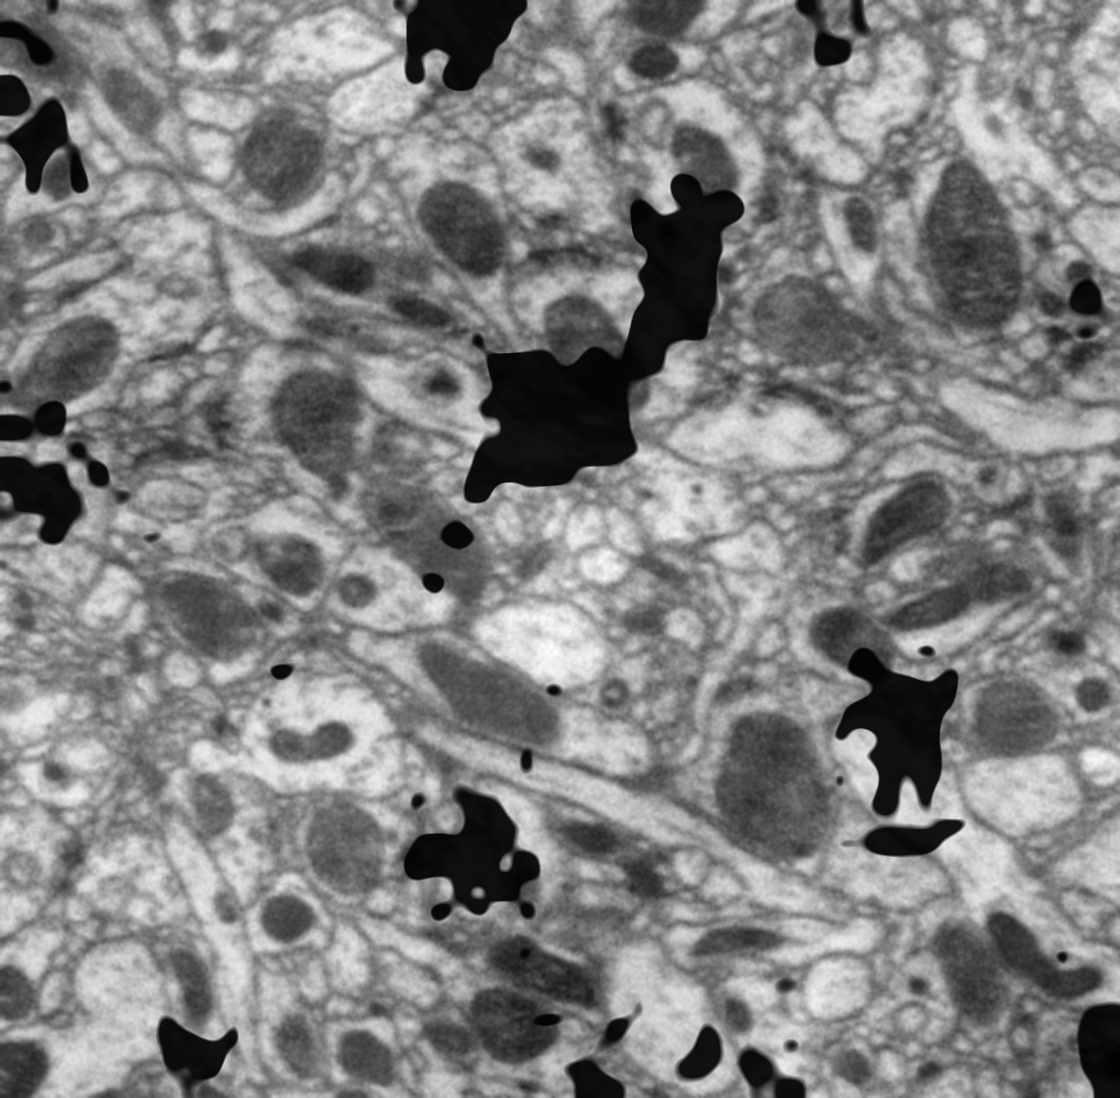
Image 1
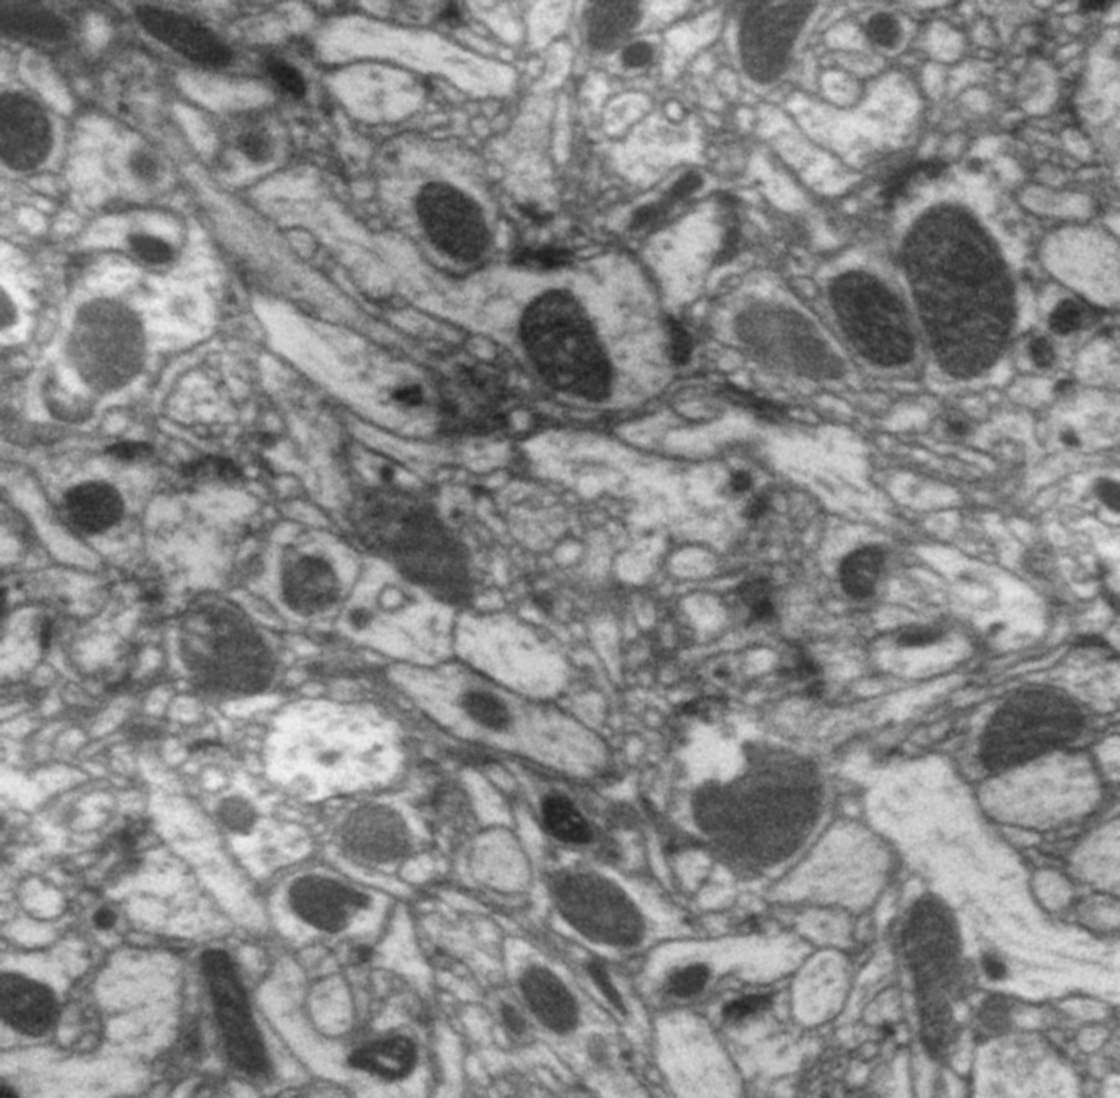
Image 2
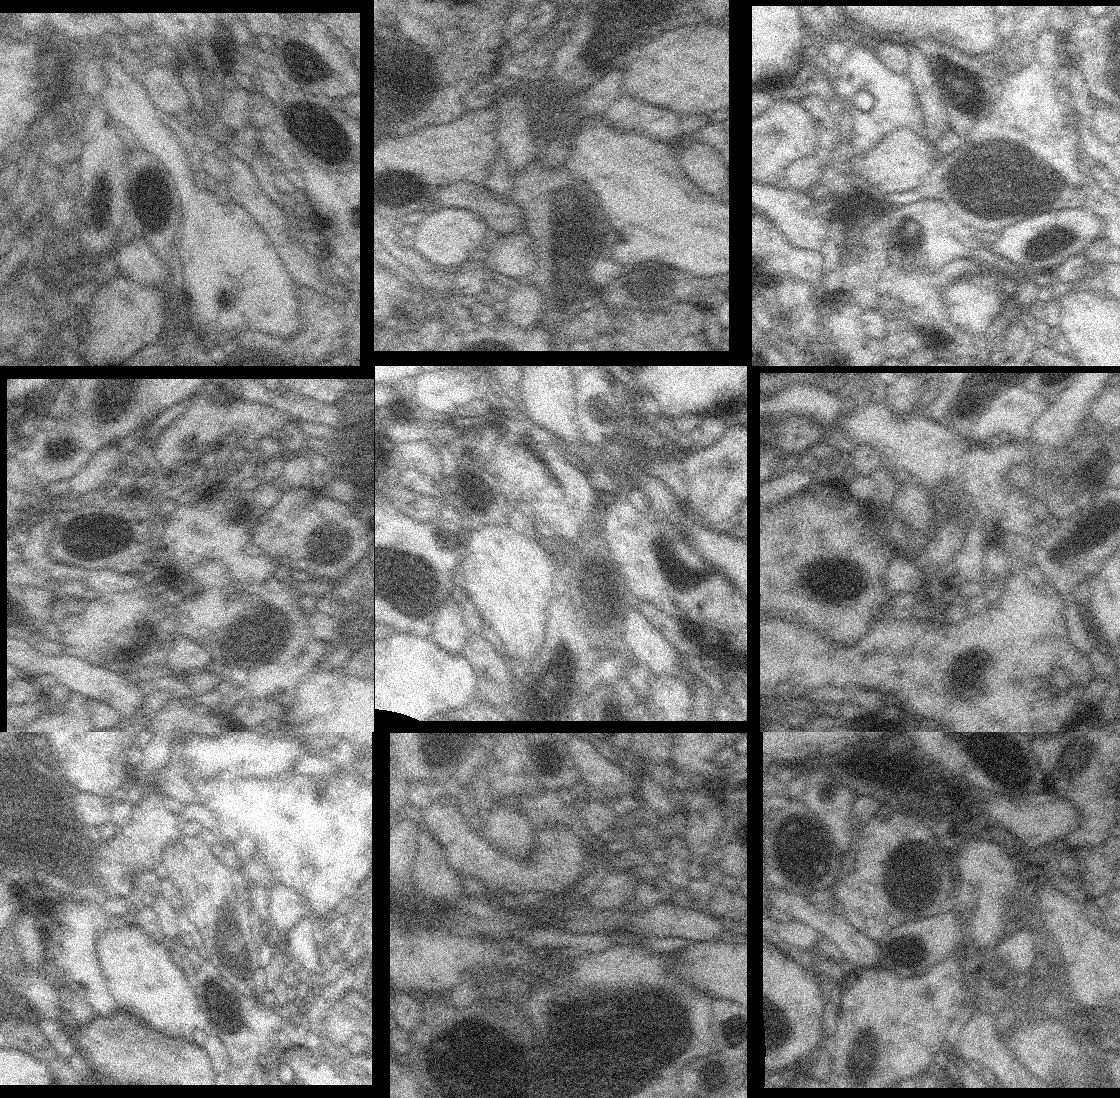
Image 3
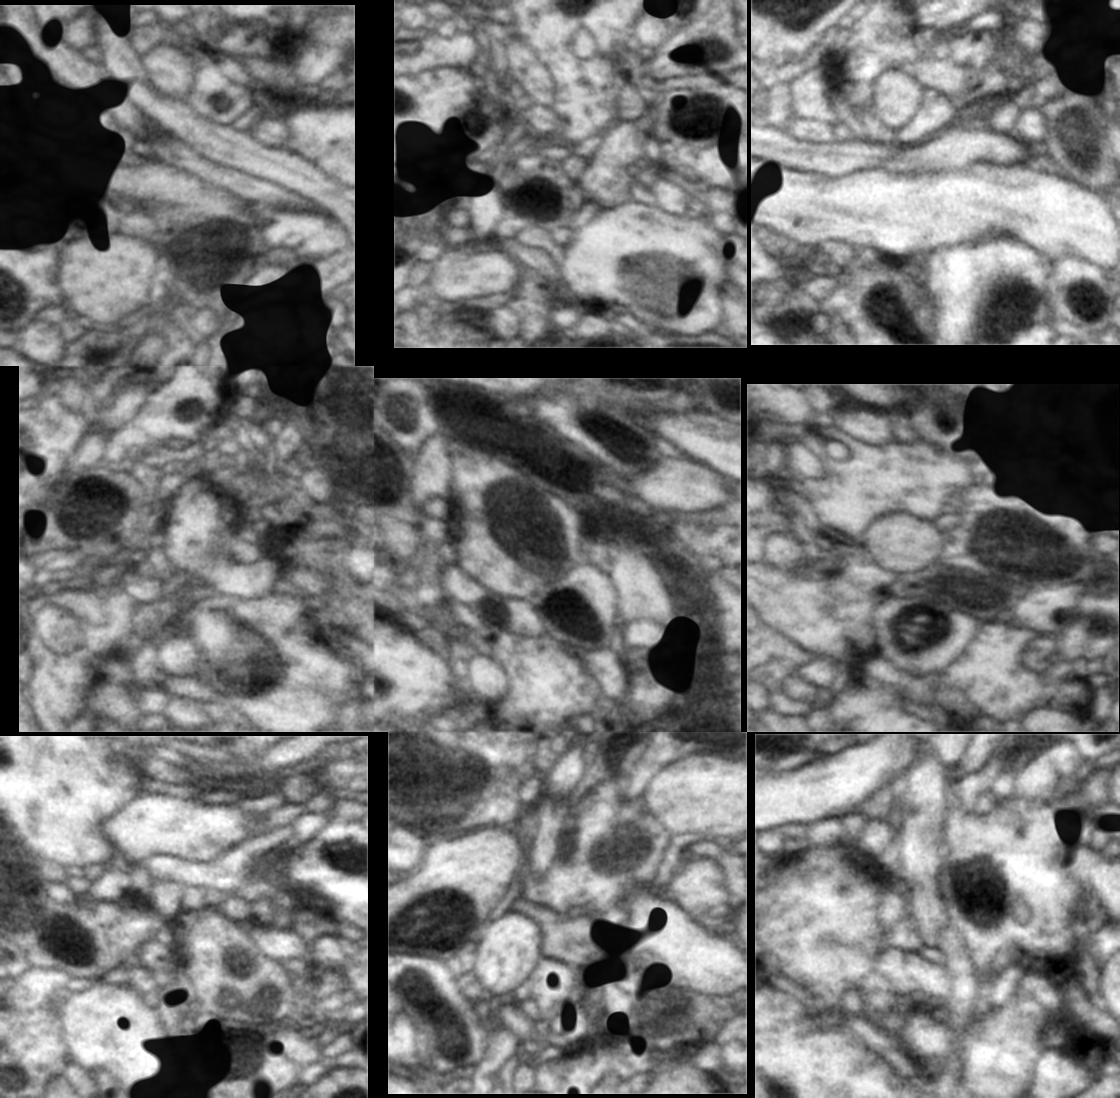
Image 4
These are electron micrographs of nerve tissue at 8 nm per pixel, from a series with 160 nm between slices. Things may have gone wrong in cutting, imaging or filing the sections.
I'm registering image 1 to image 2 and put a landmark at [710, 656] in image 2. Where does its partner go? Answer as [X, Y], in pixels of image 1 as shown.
[738, 637]

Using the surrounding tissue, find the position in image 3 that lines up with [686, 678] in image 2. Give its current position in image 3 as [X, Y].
[294, 1024]

